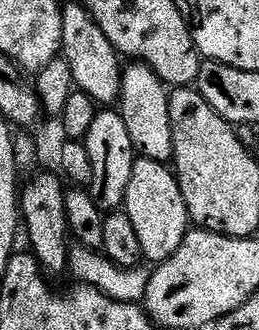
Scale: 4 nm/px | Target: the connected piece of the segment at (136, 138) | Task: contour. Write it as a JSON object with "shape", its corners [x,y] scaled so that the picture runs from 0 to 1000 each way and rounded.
{"shape":[[[517,185],[475,212],[463,345],[479,355],[479,379],[494,379],[494,415],[510,415],[521,461],[544,479],[637,497],[672,479],[656,294],[645,255],[564,194]]]}

